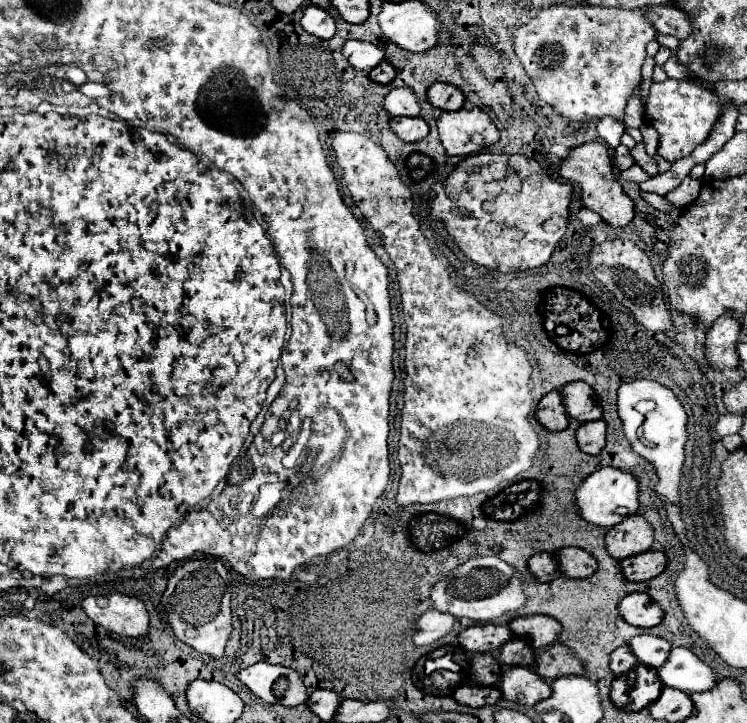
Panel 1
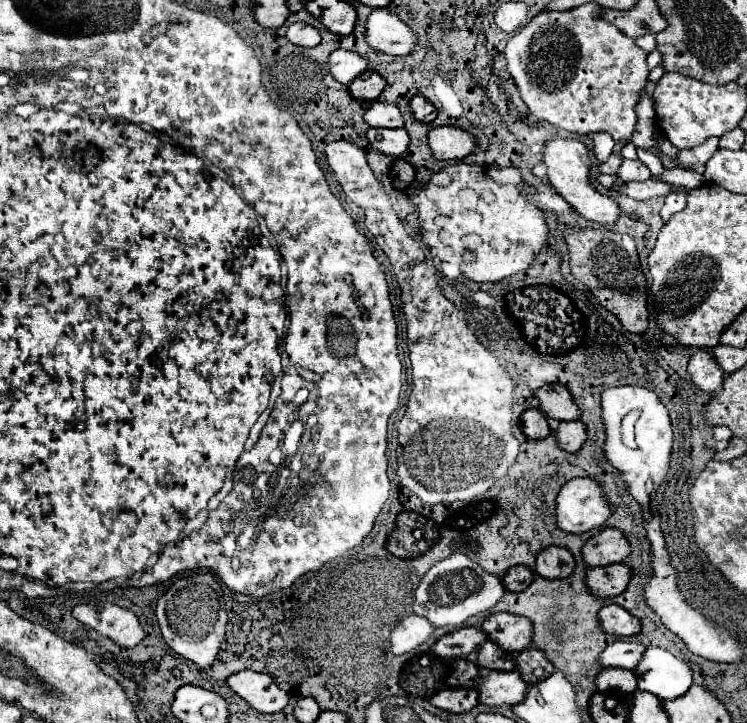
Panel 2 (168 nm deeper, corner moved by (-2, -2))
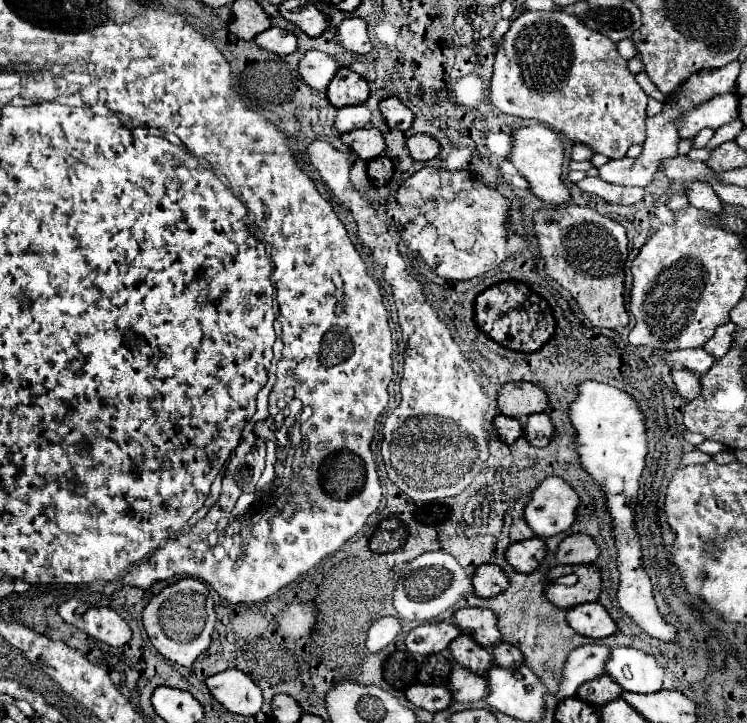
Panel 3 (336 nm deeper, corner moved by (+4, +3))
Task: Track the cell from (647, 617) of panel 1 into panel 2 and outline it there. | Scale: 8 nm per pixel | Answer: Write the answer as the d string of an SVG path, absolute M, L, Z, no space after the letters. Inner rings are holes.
M610 604L604 606L600 612L600 624L602 630L608 634L618 634L618 636L634 636L638 634L642 628L640 618L634 618L626 608L618 606L618 604Z

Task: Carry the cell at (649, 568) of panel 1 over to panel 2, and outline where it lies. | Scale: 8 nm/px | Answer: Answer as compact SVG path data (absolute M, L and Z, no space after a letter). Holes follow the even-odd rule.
M610 564L600 568L588 568L586 572L586 584L596 596L618 596L626 590L630 582L630 566L622 564Z

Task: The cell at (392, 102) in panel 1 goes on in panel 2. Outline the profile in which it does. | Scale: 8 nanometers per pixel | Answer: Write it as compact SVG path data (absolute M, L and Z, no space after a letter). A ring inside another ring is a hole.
M374 102L366 110L364 120L370 126L380 126L380 128L402 128L404 126L402 112L398 110L398 106L390 104L390 102Z

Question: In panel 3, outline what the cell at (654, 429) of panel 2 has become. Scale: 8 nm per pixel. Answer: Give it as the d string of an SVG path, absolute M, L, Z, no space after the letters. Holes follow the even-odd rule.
M584 381L576 385L576 399L568 409L568 417L572 421L572 427L576 429L576 453L580 457L580 465L592 477L594 485L606 495L606 509L612 517L612 537L616 545L616 565L620 573L616 591L618 605L632 619L632 623L650 637L674 641L674 627L670 627L658 613L652 597L652 583L642 567L640 537L636 533L632 511L632 503L638 496L638 481L644 469L644 457L648 451L644 413L628 393L606 383Z

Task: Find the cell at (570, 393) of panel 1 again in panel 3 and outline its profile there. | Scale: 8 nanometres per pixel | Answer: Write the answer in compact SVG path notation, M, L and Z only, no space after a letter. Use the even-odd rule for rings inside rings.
M526 381L522 383L506 383L498 389L498 411L512 417L526 417L538 411L544 411L548 405L546 393L540 391L536 385Z

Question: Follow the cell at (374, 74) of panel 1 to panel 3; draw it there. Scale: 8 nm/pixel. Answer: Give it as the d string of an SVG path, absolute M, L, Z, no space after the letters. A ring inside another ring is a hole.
M338 69L326 89L326 97L336 109L360 105L368 99L368 93L368 83L350 69Z

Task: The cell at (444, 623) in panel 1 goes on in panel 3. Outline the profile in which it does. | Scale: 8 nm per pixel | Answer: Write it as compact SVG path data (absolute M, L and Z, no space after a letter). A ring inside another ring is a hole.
M380 617L376 619L370 629L366 631L366 649L376 653L382 651L388 643L394 641L394 637L400 633L402 623L396 617Z

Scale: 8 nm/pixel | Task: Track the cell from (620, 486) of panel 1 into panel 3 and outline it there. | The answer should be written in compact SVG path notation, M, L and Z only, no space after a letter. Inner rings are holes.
M548 477L532 491L524 509L524 519L536 537L546 539L570 529L578 505L580 497L566 481L560 477Z

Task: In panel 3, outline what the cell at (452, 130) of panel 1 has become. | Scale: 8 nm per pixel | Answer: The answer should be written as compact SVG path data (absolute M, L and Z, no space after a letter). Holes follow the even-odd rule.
M412 135L406 139L406 149L414 161L430 161L440 153L440 145L430 135Z

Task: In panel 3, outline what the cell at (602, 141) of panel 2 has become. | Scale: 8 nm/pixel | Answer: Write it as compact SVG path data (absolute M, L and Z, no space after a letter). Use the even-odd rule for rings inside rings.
M576 143L576 145L572 147L572 153L570 153L570 157L572 157L574 161L590 161L592 155L594 155L594 153L592 153L586 145L582 145L582 143Z

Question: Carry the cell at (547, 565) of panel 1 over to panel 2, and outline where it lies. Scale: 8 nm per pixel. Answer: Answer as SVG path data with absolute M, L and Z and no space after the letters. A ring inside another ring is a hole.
M520 564L520 566L514 566L508 570L508 574L504 578L504 586L512 592L522 592L530 586L532 580L534 580L534 572Z

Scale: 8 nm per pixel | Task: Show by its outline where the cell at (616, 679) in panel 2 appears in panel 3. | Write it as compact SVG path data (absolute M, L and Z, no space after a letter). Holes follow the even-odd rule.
M602 675L602 677L596 677L596 679L580 685L576 697L592 703L596 707L602 707L602 705L608 705L610 701L618 699L620 693L622 693L620 685L616 685L608 675Z

